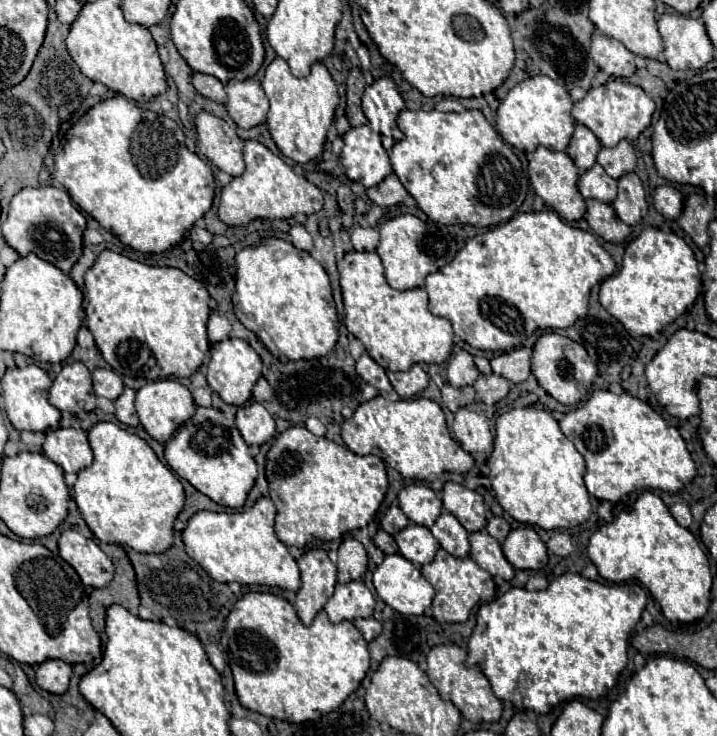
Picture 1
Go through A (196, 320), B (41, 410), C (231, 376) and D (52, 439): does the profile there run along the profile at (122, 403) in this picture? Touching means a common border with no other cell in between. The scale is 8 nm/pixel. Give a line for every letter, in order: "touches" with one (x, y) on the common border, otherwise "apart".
A: touches (130, 388)
B: apart
C: apart
D: apart

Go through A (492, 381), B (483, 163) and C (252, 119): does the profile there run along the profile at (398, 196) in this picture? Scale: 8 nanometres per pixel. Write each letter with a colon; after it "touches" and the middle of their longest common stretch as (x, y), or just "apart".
A: apart
B: touches (401, 182)
C: apart

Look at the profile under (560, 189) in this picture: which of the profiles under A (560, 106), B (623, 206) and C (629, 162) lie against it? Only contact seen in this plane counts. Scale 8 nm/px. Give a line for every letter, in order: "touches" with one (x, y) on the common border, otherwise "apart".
A: touches (547, 148)
B: apart
C: apart

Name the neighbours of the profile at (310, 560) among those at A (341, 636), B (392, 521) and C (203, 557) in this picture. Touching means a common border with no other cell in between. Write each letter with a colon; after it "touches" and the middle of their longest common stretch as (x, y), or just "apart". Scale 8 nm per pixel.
A: touches (299, 617)
B: apart
C: touches (299, 576)

